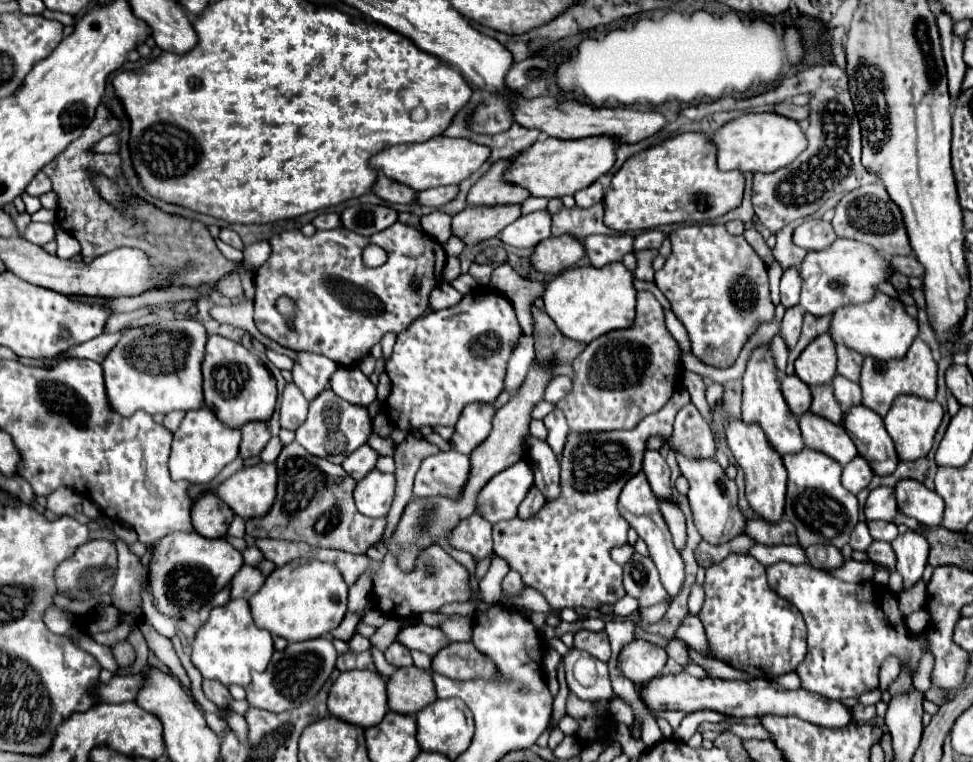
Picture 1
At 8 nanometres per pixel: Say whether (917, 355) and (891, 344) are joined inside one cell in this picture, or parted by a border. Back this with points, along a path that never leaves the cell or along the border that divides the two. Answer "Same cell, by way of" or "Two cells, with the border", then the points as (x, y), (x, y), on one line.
Two cells, with the border (865, 357), (873, 356), (878, 358), (878, 360), (885, 361), (903, 358), (917, 337)

